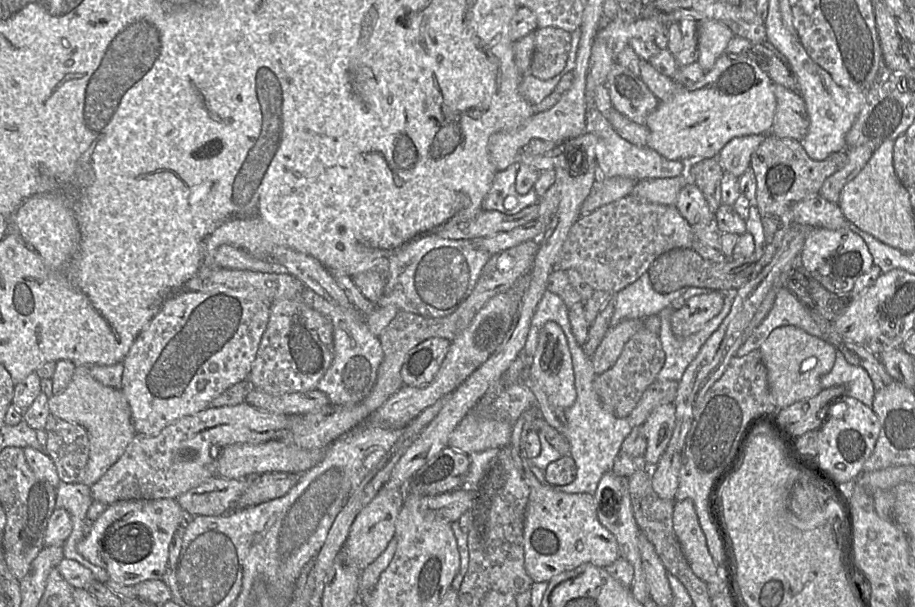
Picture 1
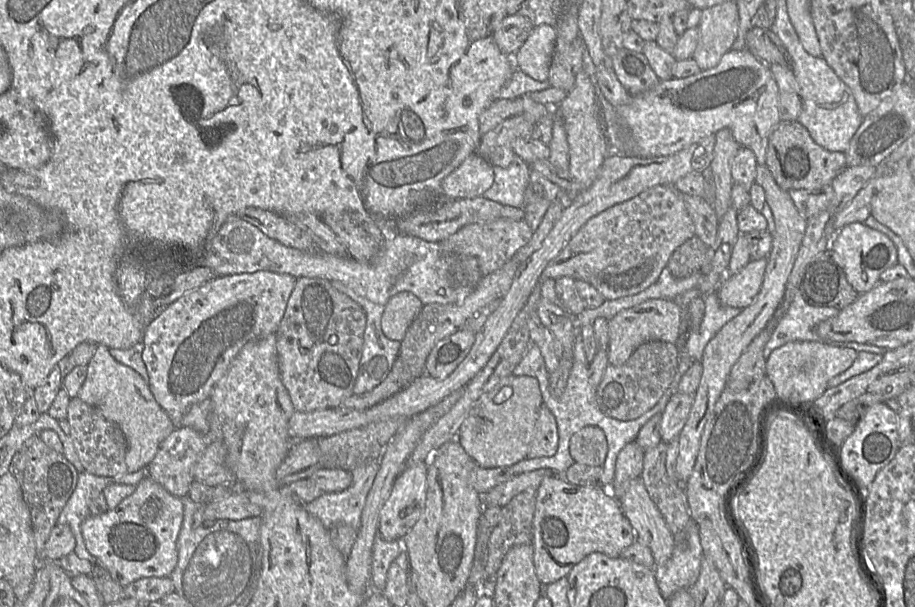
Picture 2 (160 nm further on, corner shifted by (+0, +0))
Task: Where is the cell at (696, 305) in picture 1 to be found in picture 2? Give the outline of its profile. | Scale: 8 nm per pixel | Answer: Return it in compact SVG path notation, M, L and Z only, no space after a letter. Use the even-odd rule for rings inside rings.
M767 257L751 260L736 274L727 278L717 291L724 306L744 309L756 299L761 289L767 266Z

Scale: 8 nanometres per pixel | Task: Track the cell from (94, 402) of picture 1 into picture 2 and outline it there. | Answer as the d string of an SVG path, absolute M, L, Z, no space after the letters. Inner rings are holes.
M97 345L87 364L87 376L77 398L98 409L103 417L120 427L128 443L125 463L130 473L146 469L160 444L176 428L156 401L148 382L135 370L113 358L105 345Z

